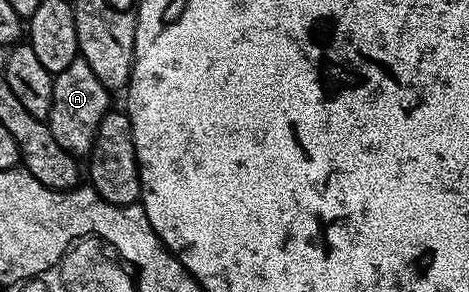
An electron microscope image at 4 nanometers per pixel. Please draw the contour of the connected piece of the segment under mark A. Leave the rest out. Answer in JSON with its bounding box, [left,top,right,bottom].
[47,61,110,155]

